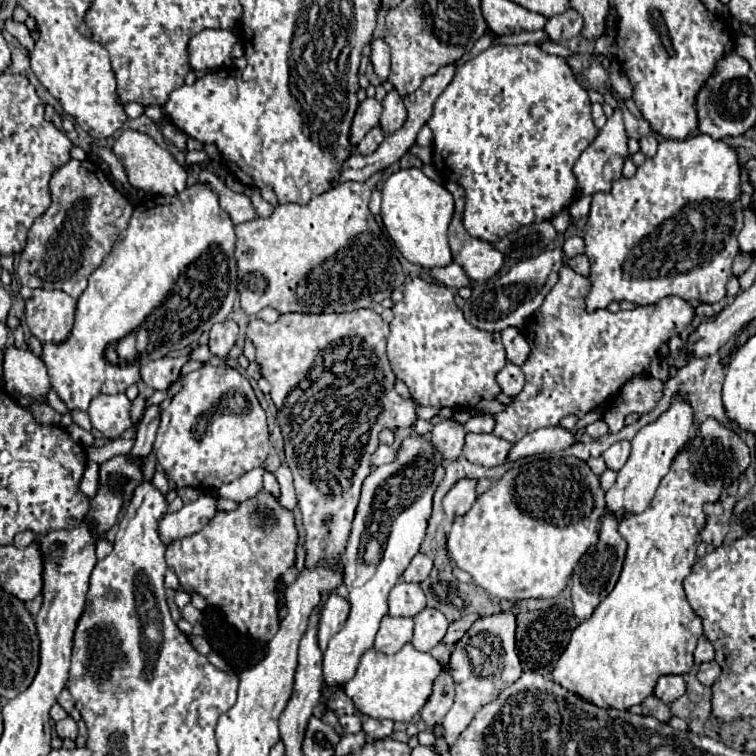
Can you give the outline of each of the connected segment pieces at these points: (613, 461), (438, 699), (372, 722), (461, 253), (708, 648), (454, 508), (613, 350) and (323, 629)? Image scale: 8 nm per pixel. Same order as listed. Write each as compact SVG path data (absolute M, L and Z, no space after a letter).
M620 441L620 443L614 443L608 451L604 451L604 461L606 461L606 467L612 469L612 471L620 471L626 463L630 455L630 443L628 441Z
M446 663L446 665L442 665L440 675L434 679L432 695L428 697L426 705L420 711L422 721L430 727L442 723L444 715L452 707L452 701L454 701L454 681L450 675L450 663Z
M364 719L362 731L370 739L384 739L384 737L390 737L392 735L394 723L390 719Z
M448 181L446 189L452 193L454 203L456 203L454 217L452 217L450 231L448 231L452 257L464 269L464 273L470 281L476 281L476 283L488 281L500 271L504 259L502 259L502 255L498 255L498 251L494 251L494 247L490 243L470 237L462 225L462 213L464 213L462 187L454 181Z
M706 637L698 639L698 645L694 649L694 663L704 663L704 661L712 661L714 659L714 647L710 645L710 641Z
M460 479L442 499L442 507L448 517L458 517L470 511L476 501L476 479Z
M568 265L562 267L560 279L556 287L546 295L542 307L530 317L528 325L524 327L524 337L532 347L530 359L522 365L522 371L526 375L524 391L514 397L514 403L506 407L504 413L496 415L496 427L494 433L502 439L508 439L512 443L518 443L524 435L540 429L558 425L560 419L568 415L584 417L588 411L592 411L598 405L612 405L620 389L630 381L634 375L650 375L650 363L654 355L660 353L660 347L668 343L674 335L684 333L692 319L694 319L694 307L680 299L680 297L664 297L660 303L636 307L634 311L618 311L610 313L608 309L586 313L584 311L584 297L590 291L590 281L578 273L574 273Z
M332 593L328 601L322 605L318 621L318 647L322 651L326 651L328 641L344 627L348 613L350 613L350 603L336 593Z

